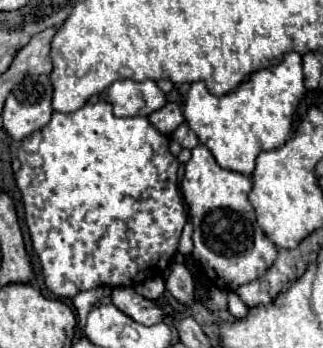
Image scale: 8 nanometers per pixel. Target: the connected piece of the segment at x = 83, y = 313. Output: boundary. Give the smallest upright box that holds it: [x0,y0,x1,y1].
[72,286,112,329]

